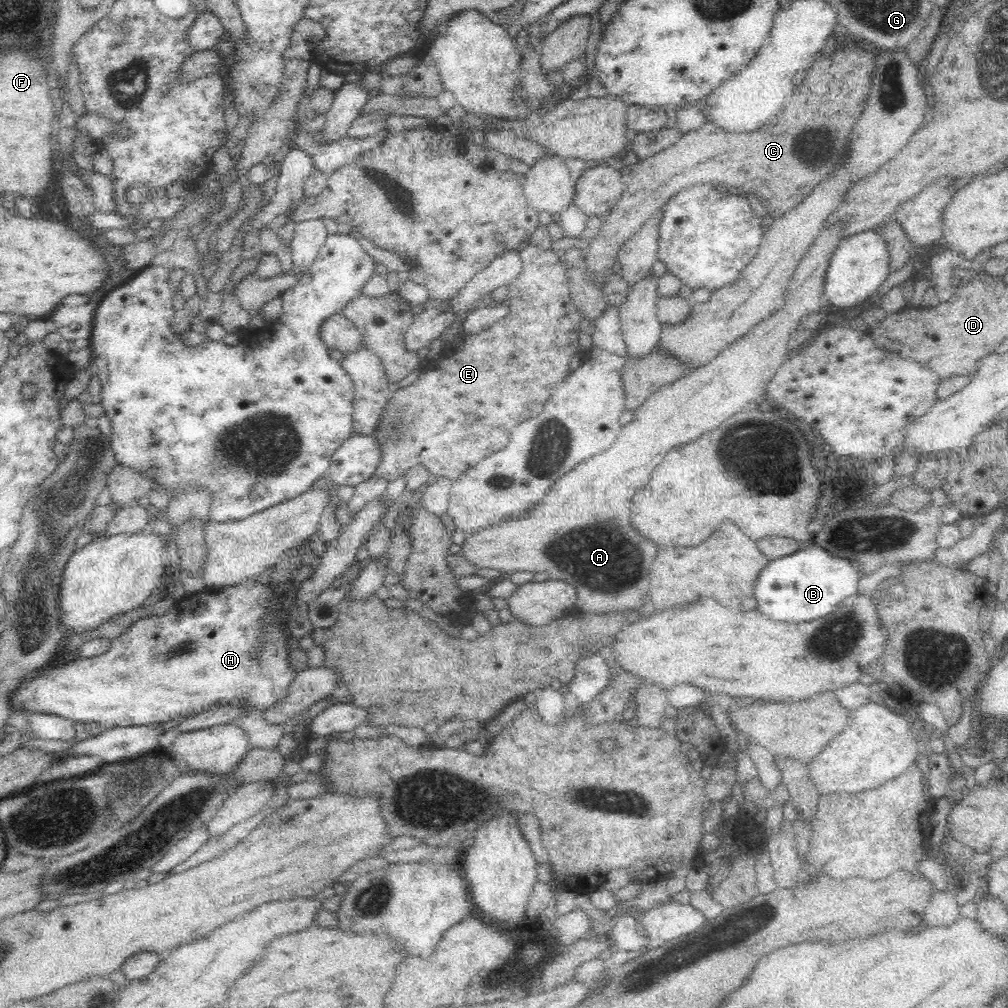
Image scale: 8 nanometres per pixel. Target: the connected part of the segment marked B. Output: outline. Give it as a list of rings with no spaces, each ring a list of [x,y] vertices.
[[[810,548],[810,550],[798,550],[780,560],[772,560],[758,576],[754,586],[754,598],[758,612],[766,614],[772,620],[780,622],[810,622],[810,620],[826,619],[832,615],[846,600],[848,596],[857,594],[857,585],[861,578],[860,567],[848,559],[838,559],[836,556],[822,550],[822,548]]]

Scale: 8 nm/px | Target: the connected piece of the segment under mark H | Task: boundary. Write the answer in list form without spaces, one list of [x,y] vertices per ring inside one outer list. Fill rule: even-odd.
[[[260,576],[235,586],[207,588],[203,589],[202,592],[186,595],[163,616],[136,620],[122,634],[113,638],[108,650],[100,656],[94,656],[94,658],[74,658],[73,661],[60,664],[60,666],[54,666],[52,663],[46,668],[34,672],[24,679],[24,684],[20,684],[20,688],[14,690],[14,694],[11,696],[11,708],[13,710],[23,710],[27,715],[32,712],[55,714],[56,716],[73,720],[75,723],[84,722],[86,725],[91,722],[100,722],[103,730],[111,729],[118,725],[123,727],[151,725],[154,723],[170,725],[181,719],[204,712],[210,707],[225,704],[244,705],[244,707],[250,705],[255,714],[257,714],[282,700],[288,694],[288,690],[292,682],[294,682],[294,677],[298,674],[289,661],[291,651],[288,647],[290,647],[289,641],[291,638],[292,636],[286,632],[286,623],[284,616],[281,616],[281,609],[276,609],[276,603],[273,602],[273,594],[271,594],[268,585],[265,584]]]

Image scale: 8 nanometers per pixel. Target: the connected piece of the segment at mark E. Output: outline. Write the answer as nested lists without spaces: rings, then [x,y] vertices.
[[[526,249],[519,252],[522,261],[522,270],[519,277],[513,280],[508,285],[508,294],[505,298],[505,302],[509,306],[509,311],[506,316],[503,316],[494,324],[488,328],[488,330],[482,330],[478,334],[468,335],[461,334],[454,341],[443,345],[441,347],[441,353],[437,357],[430,358],[422,373],[418,378],[407,385],[405,388],[397,389],[393,392],[393,395],[388,399],[388,402],[384,405],[382,416],[378,421],[375,433],[373,437],[380,443],[381,459],[380,464],[376,467],[376,470],[371,474],[372,477],[381,476],[388,481],[394,481],[396,478],[405,476],[405,474],[416,464],[423,464],[428,472],[433,476],[440,478],[448,478],[448,480],[455,481],[463,472],[466,472],[469,468],[476,466],[482,458],[490,456],[502,448],[506,448],[506,444],[510,442],[510,432],[516,424],[528,420],[528,418],[534,418],[542,406],[548,402],[548,398],[552,396],[552,390],[556,384],[560,384],[562,380],[568,378],[568,374],[572,372],[570,370],[570,360],[573,358],[574,352],[581,351],[580,344],[578,343],[578,333],[583,328],[584,318],[570,295],[570,288],[568,287],[568,279],[565,276],[560,276],[556,280],[548,280],[556,286],[526,286]]]

